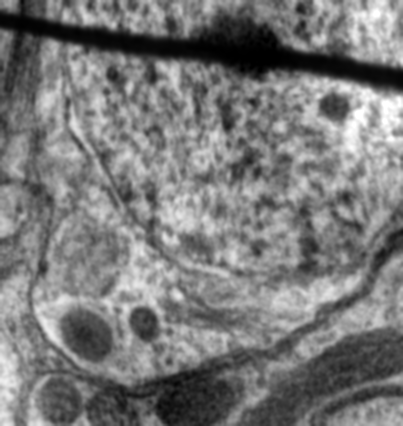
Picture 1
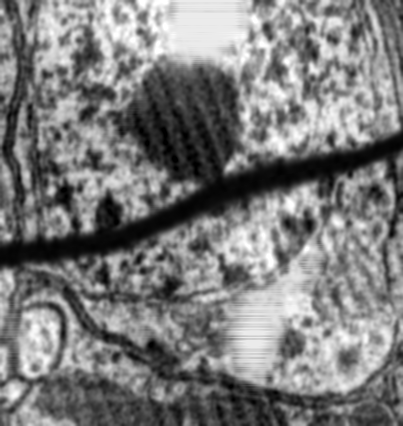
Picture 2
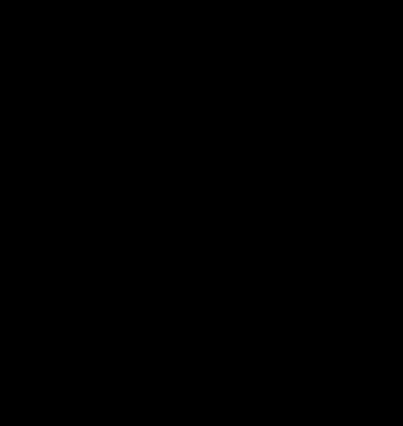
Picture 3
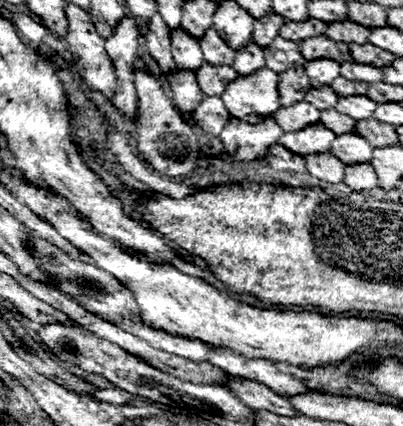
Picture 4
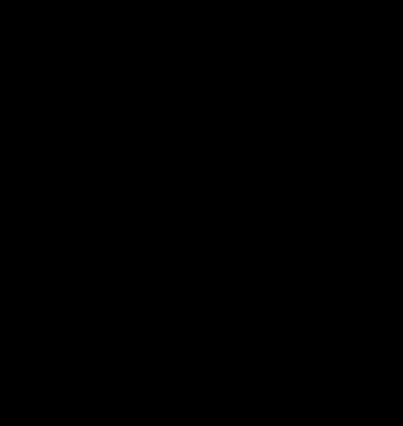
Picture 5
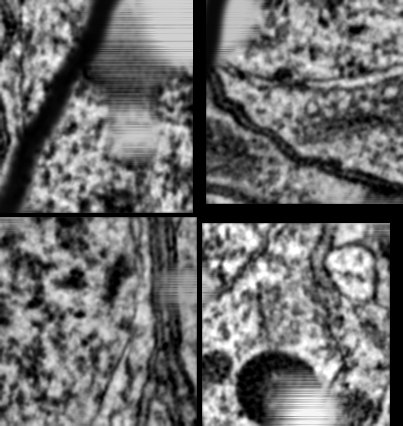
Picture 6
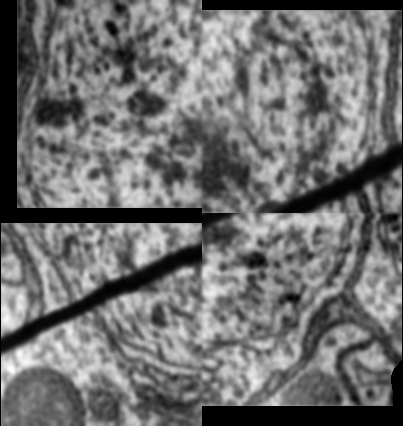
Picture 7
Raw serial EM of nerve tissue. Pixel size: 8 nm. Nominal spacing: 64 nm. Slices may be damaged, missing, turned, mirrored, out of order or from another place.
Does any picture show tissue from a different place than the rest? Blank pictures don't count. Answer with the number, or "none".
4

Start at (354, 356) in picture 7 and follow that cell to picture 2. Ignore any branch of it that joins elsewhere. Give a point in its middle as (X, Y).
(39, 340)

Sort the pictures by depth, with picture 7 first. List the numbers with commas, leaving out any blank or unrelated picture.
7, 6, 1, 2

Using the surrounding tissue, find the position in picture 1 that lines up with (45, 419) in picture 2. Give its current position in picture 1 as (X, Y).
(396, 376)

